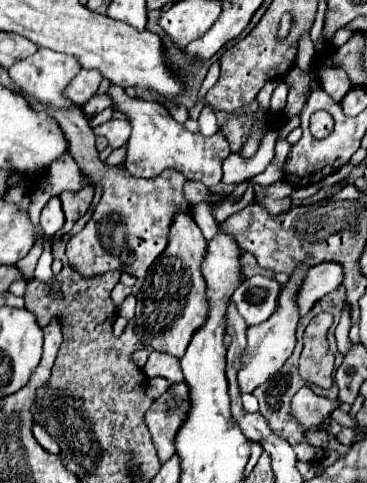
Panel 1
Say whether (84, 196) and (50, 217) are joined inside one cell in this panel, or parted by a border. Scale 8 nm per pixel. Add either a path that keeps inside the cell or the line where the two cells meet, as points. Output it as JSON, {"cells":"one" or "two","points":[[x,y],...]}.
{"cells":"two","points":[[50,239],[63,227],[63,224],[65,223],[65,215],[63,212],[62,202],[61,199],[58,197]]}

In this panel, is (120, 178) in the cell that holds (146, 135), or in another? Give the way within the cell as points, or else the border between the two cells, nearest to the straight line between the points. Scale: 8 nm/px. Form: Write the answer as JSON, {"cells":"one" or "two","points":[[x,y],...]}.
{"cells":"two","points":[[124,163],[125,168],[134,177],[137,178],[154,178],[161,174],[163,170],[173,169],[176,170],[178,173],[183,174],[186,180]]}

